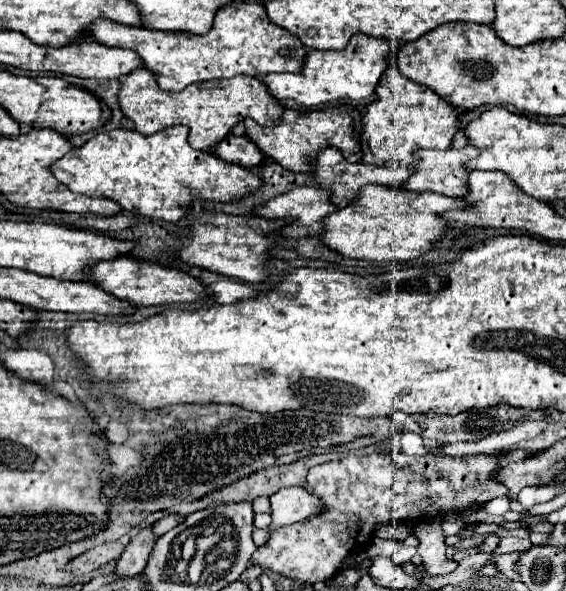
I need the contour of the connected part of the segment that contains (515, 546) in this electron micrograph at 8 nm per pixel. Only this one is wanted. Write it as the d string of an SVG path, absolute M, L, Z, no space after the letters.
M501 538L499 546L495 548L495 556L499 554L509 554L513 552L523 552L529 549L531 542L529 538Z

